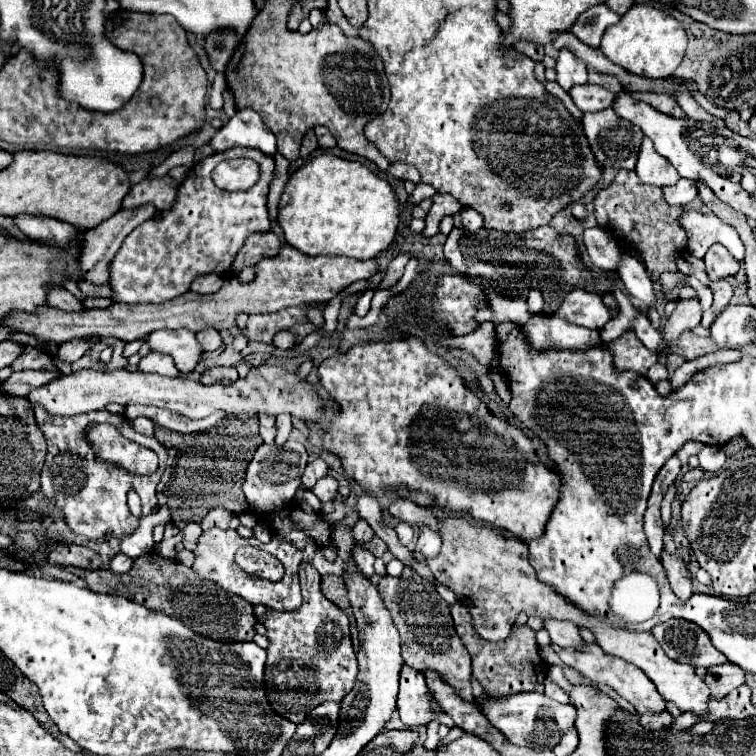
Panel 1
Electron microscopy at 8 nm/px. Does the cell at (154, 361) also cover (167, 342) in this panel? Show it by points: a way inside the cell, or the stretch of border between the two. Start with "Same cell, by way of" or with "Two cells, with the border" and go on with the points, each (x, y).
Two cells, with the border (150, 351), (162, 352), (163, 354), (172, 356), (175, 366), (179, 369), (180, 375)

